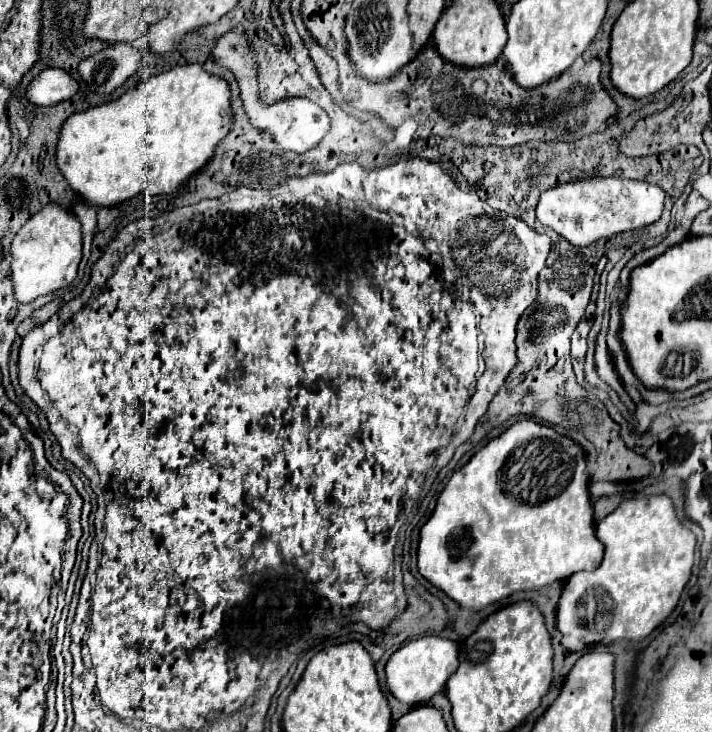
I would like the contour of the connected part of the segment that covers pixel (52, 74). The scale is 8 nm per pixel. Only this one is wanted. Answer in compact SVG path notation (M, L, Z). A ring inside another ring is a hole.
M45 69L27 87L27 101L37 107L47 107L73 97L79 83L69 77L63 69Z

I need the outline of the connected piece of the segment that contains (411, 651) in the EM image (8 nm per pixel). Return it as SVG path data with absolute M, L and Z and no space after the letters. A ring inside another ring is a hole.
M429 635L415 639L395 651L387 661L387 685L389 691L407 705L421 705L427 703L433 695L445 689L447 679L459 669L459 651L451 639Z

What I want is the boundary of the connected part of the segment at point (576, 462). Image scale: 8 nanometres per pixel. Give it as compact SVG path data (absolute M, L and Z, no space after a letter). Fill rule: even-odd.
M531 419L517 421L511 425L507 431L503 431L499 437L491 439L483 449L479 449L469 463L455 471L453 477L449 479L447 487L437 499L437 507L431 515L431 519L423 525L421 537L419 537L419 551L417 551L417 563L419 563L419 573L437 589L441 589L445 595L449 595L457 605L463 609L471 611L481 611L483 607L509 597L515 591L529 591L529 589L541 589L545 585L551 585L555 581L565 581L577 571L591 571L597 569L603 561L603 545L595 537L595 519L593 519L593 501L589 495L589 473L587 473L587 461L585 461L585 451L579 443L573 439L557 433L551 427L545 427L541 423L535 423Z

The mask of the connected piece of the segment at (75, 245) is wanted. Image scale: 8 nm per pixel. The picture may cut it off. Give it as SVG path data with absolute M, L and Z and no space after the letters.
M45 205L39 213L35 213L19 229L17 239L11 243L11 279L15 285L17 301L29 303L39 295L69 287L77 277L81 245L81 223L69 209L61 205Z

